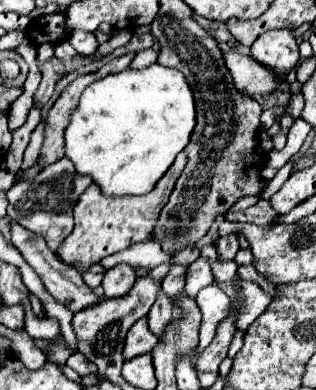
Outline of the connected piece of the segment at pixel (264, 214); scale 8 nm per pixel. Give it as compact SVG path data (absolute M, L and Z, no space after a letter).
M260 200L256 206L248 208L248 210L242 210L242 212L228 212L226 214L228 220L240 220L240 222L250 222L260 226L267 226L274 222L276 218L276 212L274 208L270 208L270 202L268 200Z

